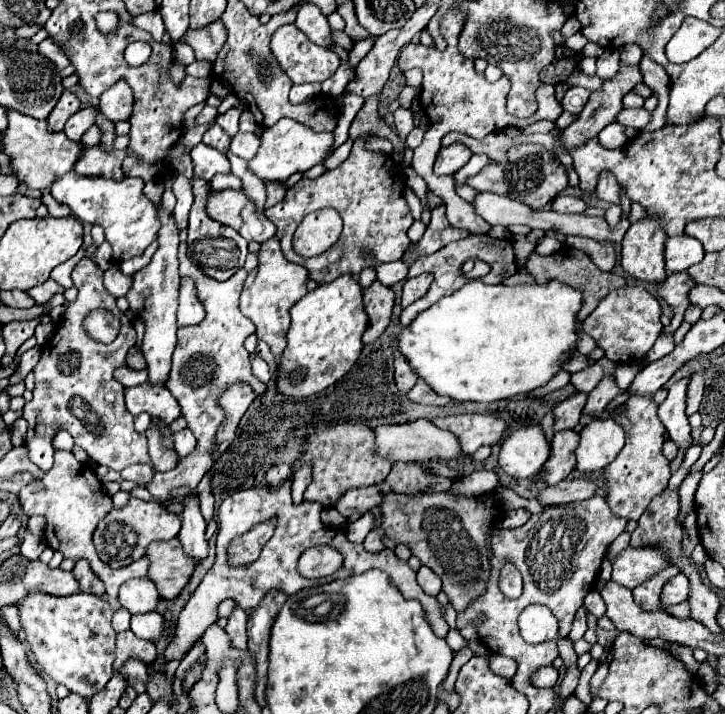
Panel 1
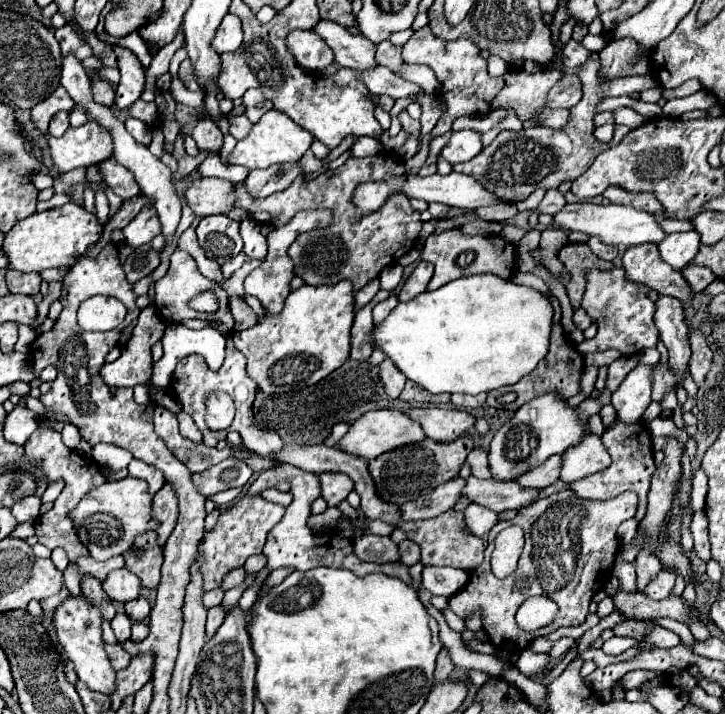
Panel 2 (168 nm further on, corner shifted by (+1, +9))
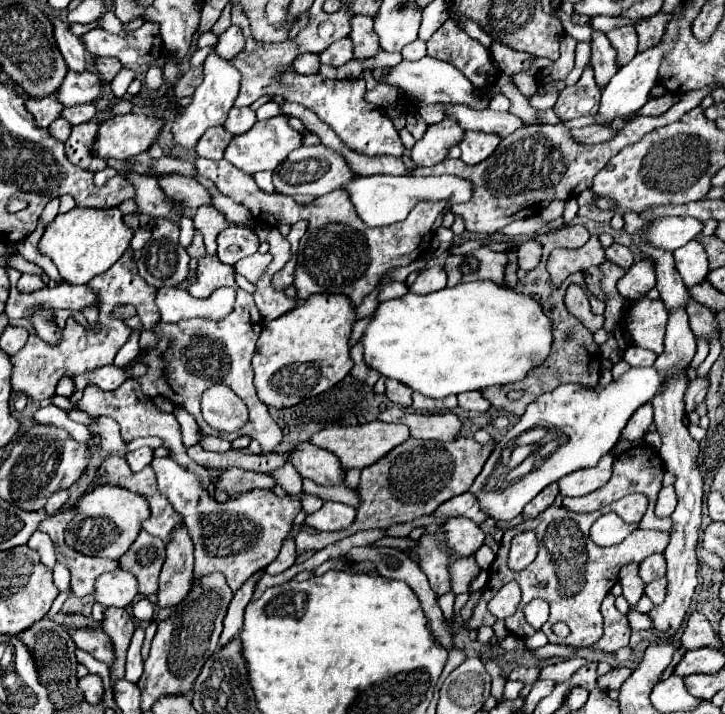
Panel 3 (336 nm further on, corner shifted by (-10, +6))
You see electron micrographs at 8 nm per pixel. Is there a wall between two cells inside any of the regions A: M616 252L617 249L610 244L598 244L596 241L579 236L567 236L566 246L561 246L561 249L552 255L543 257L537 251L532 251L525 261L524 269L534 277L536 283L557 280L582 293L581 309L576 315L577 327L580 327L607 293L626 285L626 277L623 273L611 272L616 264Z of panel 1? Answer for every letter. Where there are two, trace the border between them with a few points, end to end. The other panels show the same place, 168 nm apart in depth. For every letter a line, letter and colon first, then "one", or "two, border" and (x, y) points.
A: two, border (566, 246), (573, 246), (584, 252), (601, 270), (610, 272)

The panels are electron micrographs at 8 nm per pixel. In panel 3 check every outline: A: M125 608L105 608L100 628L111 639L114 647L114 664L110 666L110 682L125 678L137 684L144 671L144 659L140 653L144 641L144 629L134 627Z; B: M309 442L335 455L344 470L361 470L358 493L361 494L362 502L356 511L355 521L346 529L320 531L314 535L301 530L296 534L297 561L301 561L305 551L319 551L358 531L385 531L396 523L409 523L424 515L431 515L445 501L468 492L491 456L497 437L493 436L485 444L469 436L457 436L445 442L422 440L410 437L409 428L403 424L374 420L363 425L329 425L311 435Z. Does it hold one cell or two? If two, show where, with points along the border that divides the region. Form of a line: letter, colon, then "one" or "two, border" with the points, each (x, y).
A: two, border (136, 628), (132, 632), (125, 654), (124, 677)
B: two, border (409, 438), (400, 442), (375, 462), (361, 470)

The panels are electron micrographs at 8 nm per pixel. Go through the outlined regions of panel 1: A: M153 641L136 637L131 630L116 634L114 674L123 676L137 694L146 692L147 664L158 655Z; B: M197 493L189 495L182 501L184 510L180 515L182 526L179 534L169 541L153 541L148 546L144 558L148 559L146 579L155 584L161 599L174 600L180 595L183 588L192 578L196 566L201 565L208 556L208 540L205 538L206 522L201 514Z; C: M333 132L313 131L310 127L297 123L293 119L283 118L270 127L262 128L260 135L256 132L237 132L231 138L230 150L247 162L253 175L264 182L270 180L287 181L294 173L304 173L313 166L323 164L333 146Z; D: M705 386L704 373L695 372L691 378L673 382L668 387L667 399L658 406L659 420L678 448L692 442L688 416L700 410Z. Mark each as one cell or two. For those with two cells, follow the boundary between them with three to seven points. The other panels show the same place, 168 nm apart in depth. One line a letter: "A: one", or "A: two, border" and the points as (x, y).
A: two, border (146, 664), (138, 658), (129, 657), (119, 666), (120, 673)
B: two, border (177, 536), (182, 551), (193, 561), (195, 566)
C: two, border (258, 135), (259, 144), (256, 153), (247, 162)
D: two, border (690, 378), (685, 406), (685, 412), (688, 415)

